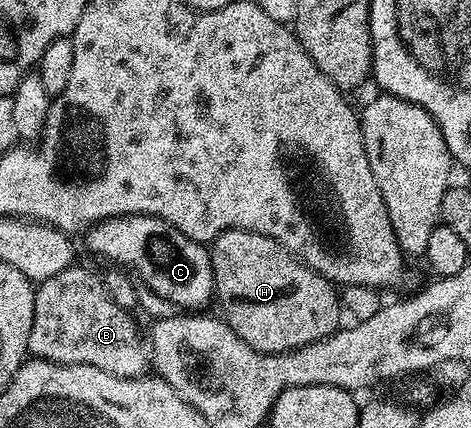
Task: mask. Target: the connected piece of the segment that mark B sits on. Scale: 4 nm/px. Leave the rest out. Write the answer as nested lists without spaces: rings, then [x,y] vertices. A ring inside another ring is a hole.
[[[73,265],[36,287],[28,355],[66,365],[94,365],[94,369],[136,379],[149,370],[150,351],[128,315],[129,308],[110,301],[99,274]]]

